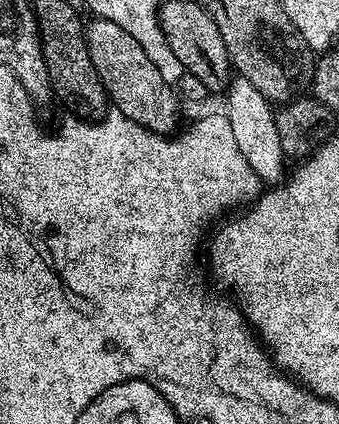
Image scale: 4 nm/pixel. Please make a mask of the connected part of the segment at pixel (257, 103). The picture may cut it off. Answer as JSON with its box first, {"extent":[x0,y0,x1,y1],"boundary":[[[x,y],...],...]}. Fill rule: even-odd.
{"extent":[224,76,288,183],"boundary":[[[241,76],[231,77],[224,94],[227,96],[224,113],[228,124],[232,124],[232,136],[236,136],[236,144],[244,160],[248,160],[252,172],[256,172],[263,183],[281,183],[288,170],[285,166],[288,159],[280,148],[280,135],[276,133],[275,107],[262,95],[260,88],[256,88],[256,84]]]}

